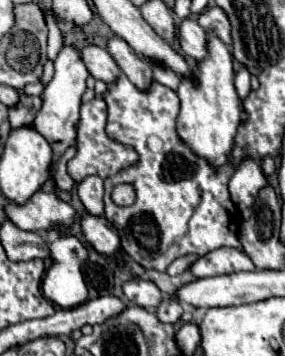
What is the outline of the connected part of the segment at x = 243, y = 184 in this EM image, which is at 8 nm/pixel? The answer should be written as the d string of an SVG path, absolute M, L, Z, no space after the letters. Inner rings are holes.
M244 156L228 182L232 202L238 208L250 208L256 192L264 184L266 184L266 176L260 170L260 162L254 160L252 156Z

